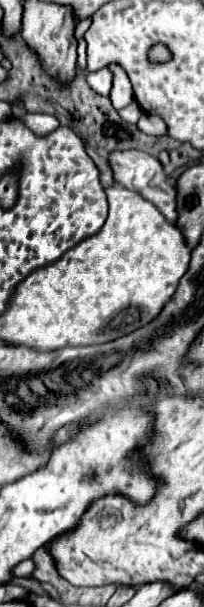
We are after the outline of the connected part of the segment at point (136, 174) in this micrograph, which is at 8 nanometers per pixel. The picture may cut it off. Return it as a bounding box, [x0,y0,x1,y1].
[109,151,177,223]

